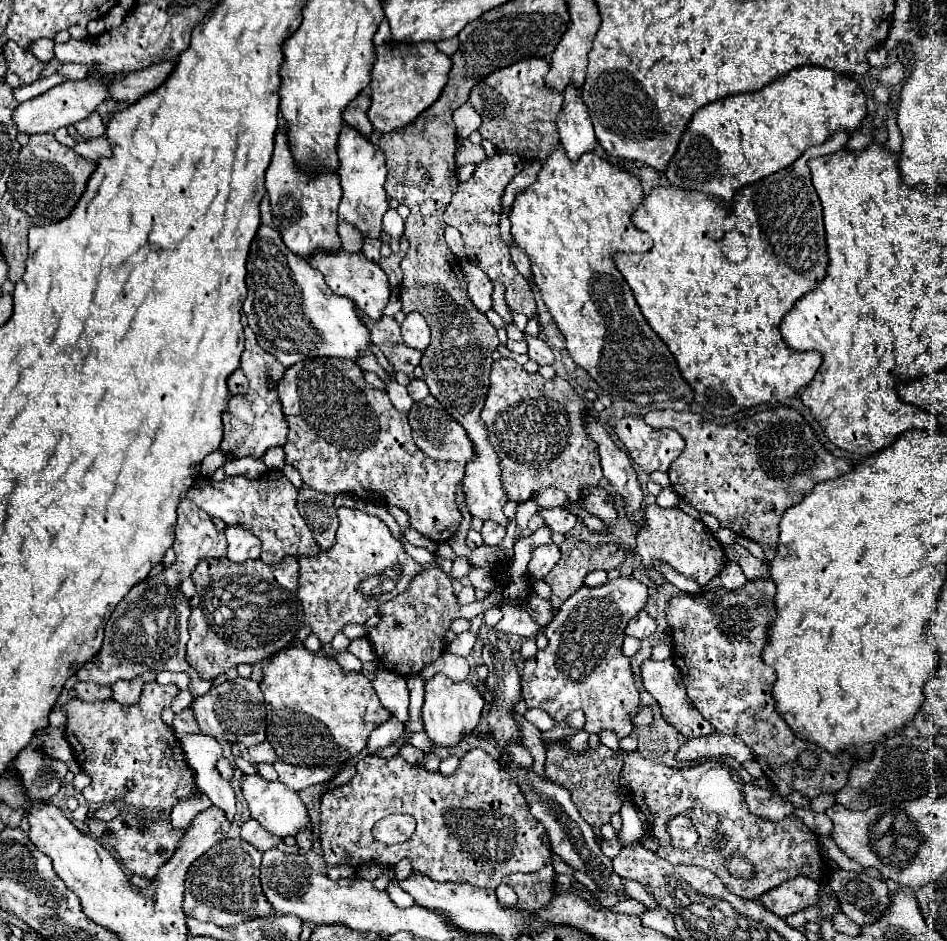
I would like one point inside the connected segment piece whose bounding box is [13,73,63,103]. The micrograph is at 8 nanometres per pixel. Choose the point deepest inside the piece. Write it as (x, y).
(27, 92)

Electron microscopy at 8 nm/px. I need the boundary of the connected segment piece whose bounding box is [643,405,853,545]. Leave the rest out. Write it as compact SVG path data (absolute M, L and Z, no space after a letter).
M787 405L767 407L753 417L743 417L725 425L707 421L699 413L671 409L653 409L645 413L643 419L655 429L671 427L685 439L683 453L669 467L669 479L675 493L689 501L697 511L705 511L717 517L721 527L727 527L737 535L763 545L777 545L779 521L787 507L799 503L817 483L835 479L837 475L845 475L853 469L853 463L849 459L831 455L817 439L813 427L803 419L803 415L795 407Z

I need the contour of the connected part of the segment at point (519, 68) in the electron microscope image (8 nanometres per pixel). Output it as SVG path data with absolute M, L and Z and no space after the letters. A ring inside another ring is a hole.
M541 57L523 59L515 65L493 71L471 89L469 103L483 119L479 133L483 135L483 139L489 139L497 147L497 151L515 153L523 161L543 161L559 143L555 119L561 111L563 95L561 91L551 91L545 85L545 75L549 73L549 69L551 65Z

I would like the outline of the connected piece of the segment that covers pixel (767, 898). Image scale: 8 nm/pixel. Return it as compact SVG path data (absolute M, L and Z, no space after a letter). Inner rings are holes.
M799 875L763 893L759 901L765 909L775 913L777 917L787 917L813 907L819 901L817 889L819 889L819 883L815 883L807 875Z

